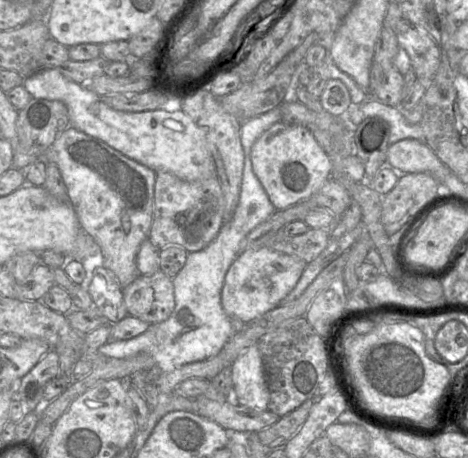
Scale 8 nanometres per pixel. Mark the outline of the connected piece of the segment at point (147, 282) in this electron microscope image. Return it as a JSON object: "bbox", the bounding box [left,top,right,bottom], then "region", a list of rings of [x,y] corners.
{"bbox":[123,270,175,324],"region":[[[158,270],[152,275],[139,275],[123,288],[129,315],[149,324],[165,321],[175,308],[172,279]]]}

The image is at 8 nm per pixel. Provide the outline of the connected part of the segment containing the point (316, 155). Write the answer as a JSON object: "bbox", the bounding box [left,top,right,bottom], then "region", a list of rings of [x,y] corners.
{"bbox":[250,121,332,210],"region":[[[278,121],[265,130],[250,151],[253,172],[275,210],[313,196],[331,177],[332,163],[311,131],[303,125]]]}

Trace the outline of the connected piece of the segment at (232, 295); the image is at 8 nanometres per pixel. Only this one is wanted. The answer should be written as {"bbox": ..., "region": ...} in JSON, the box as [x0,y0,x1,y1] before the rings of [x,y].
{"bbox":[221,246,307,323],"region":[[[266,246],[247,249],[230,265],[224,278],[221,304],[230,318],[249,323],[278,306],[297,284],[307,263],[302,259],[277,252]]]}

